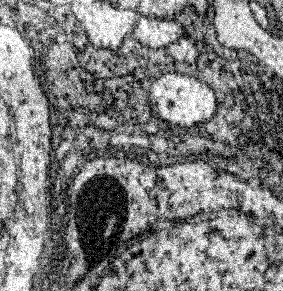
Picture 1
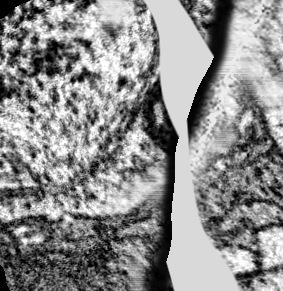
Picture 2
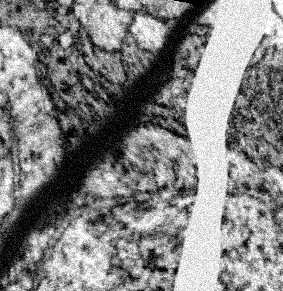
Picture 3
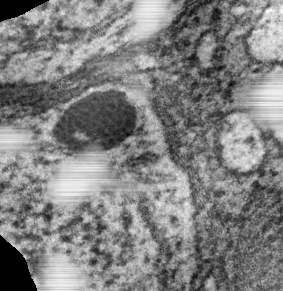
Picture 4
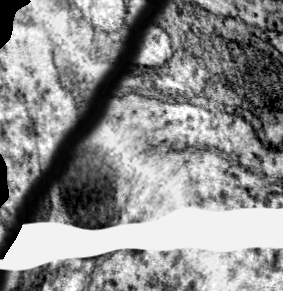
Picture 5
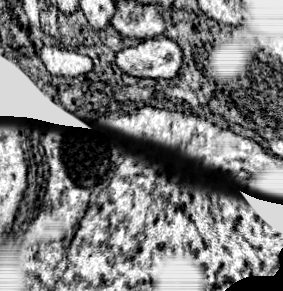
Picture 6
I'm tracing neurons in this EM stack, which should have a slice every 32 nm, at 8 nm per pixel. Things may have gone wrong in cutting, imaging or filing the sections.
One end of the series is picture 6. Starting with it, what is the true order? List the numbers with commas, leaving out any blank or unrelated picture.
6, 5, 4, 3, 2, 1

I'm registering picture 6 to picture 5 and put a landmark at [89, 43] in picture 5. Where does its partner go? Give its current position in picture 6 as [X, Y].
[54, 29]

